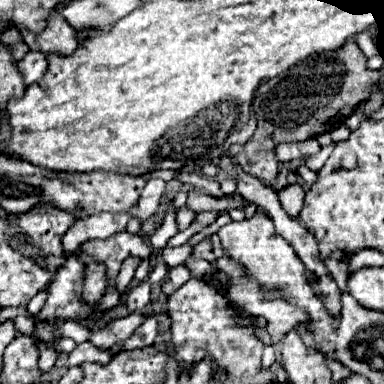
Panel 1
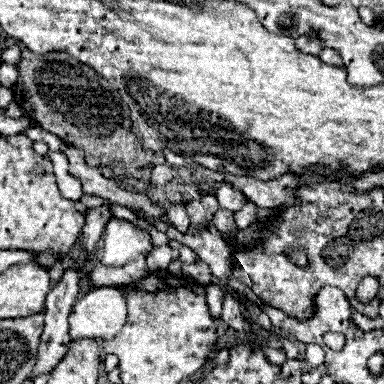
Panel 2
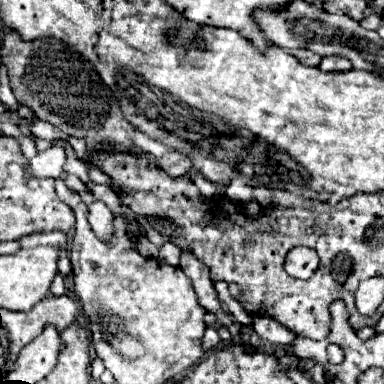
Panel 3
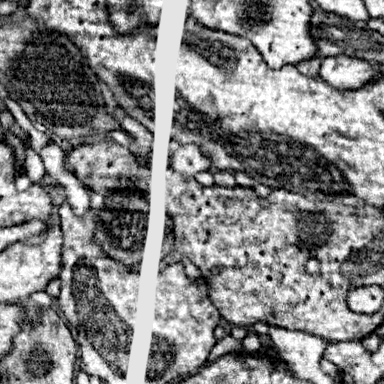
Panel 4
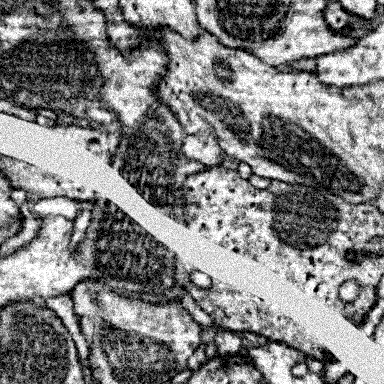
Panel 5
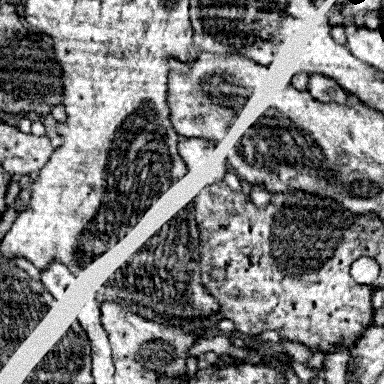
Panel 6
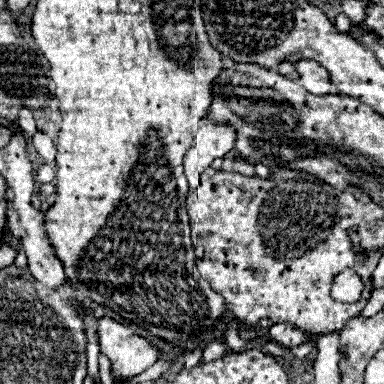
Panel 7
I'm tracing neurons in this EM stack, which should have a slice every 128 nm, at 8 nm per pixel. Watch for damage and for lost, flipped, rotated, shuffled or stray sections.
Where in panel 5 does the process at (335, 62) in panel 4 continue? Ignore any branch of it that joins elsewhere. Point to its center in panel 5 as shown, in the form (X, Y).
(378, 55)

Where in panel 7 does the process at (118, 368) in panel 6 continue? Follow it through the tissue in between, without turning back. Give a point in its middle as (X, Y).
(131, 355)

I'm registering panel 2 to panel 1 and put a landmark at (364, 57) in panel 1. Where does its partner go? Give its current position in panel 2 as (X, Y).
(24, 65)

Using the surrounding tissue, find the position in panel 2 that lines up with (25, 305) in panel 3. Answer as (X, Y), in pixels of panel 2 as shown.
(30, 313)

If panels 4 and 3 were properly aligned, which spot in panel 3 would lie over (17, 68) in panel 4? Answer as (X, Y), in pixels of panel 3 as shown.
(20, 68)

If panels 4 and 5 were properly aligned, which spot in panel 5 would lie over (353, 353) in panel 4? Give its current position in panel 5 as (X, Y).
(331, 366)

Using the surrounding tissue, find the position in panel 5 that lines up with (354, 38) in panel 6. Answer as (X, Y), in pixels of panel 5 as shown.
(360, 21)

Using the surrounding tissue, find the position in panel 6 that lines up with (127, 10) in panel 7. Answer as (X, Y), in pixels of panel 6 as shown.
(125, 2)

